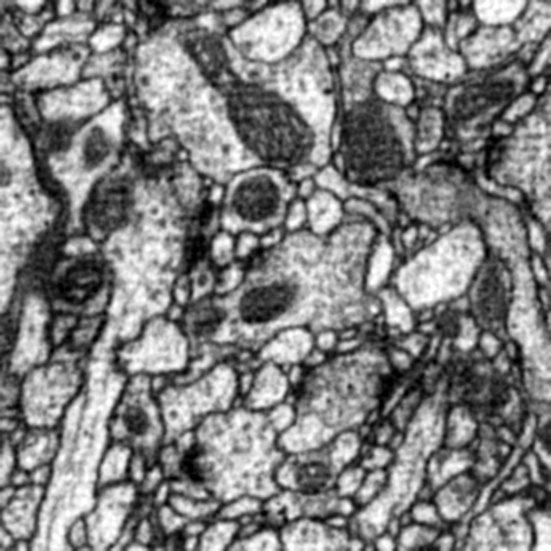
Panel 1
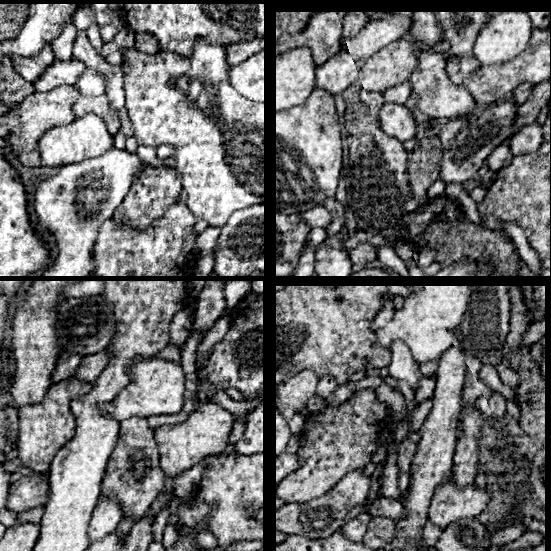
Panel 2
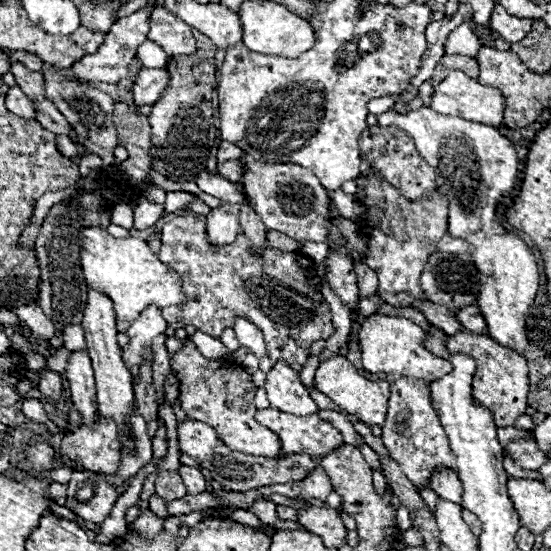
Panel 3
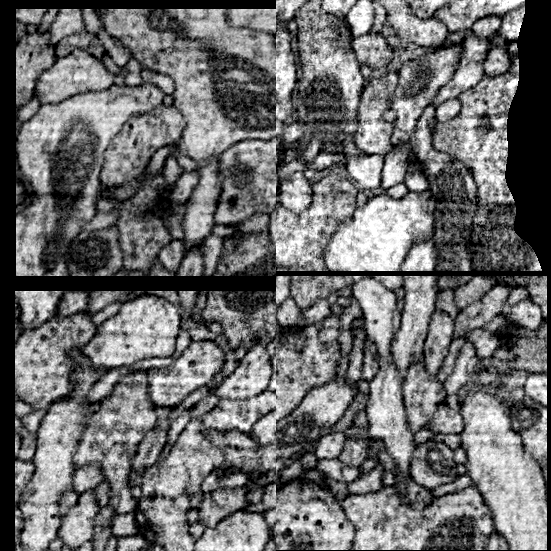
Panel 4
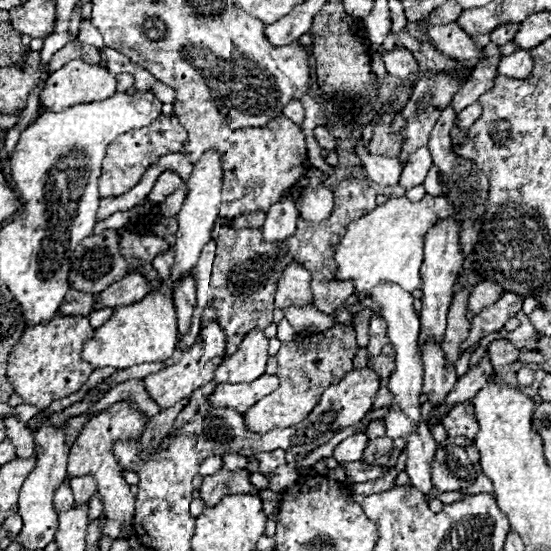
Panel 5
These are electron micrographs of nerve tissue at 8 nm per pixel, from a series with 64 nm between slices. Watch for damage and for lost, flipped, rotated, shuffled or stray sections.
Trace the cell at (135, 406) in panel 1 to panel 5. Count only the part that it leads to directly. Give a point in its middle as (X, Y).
(93, 454)

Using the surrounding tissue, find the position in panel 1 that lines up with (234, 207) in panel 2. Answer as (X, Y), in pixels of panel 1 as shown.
(238, 167)

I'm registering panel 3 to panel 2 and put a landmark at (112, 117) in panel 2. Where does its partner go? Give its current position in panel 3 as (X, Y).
(434, 77)

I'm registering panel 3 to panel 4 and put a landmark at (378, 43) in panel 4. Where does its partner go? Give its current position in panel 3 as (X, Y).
(137, 80)

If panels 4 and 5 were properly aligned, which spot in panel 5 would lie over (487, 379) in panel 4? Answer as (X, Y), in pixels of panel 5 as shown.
(505, 381)

